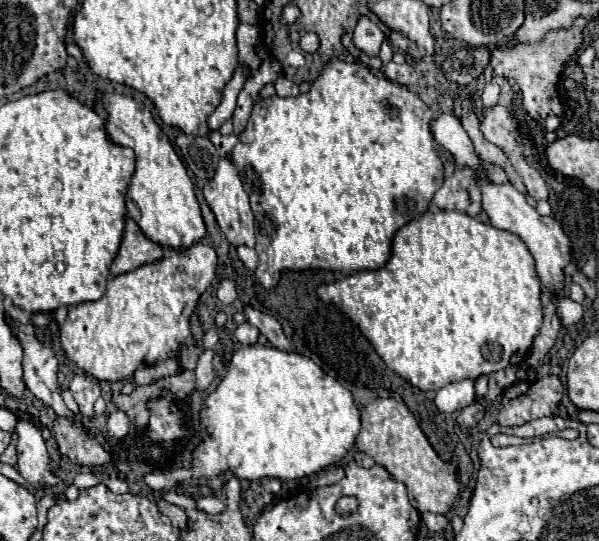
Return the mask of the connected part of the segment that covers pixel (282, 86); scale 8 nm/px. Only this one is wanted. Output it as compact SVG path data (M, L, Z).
M280 77L274 85L276 85L276 93L278 93L280 97L292 97L292 95L298 95L298 85L292 83L292 81L288 81L286 77Z

